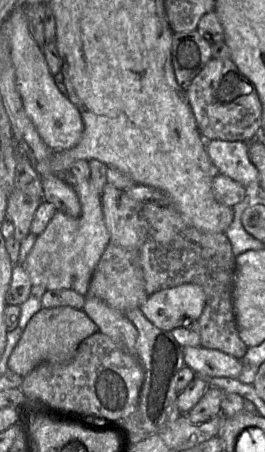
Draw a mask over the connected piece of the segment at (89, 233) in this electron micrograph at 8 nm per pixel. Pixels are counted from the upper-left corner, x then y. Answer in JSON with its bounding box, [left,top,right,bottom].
[22,171,111,296]

